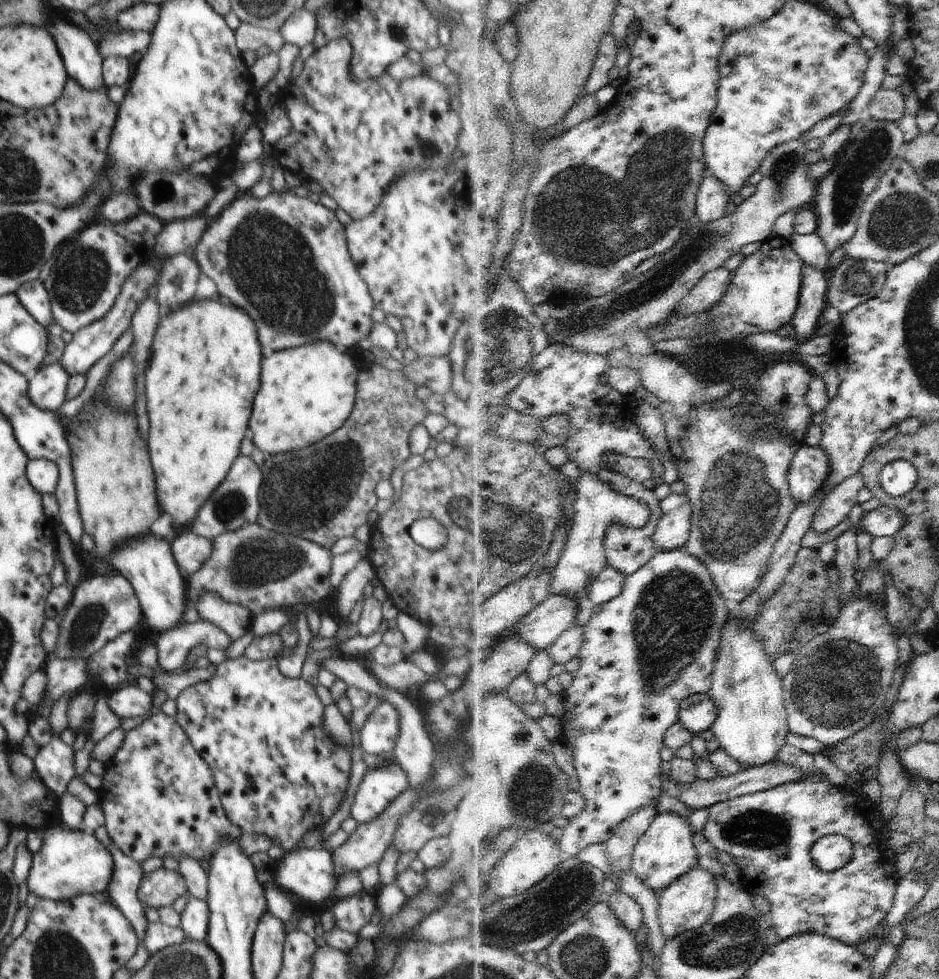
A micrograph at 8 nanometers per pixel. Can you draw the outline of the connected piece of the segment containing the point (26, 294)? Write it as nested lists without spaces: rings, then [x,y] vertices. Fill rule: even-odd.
[[[42,280],[26,282],[15,293],[20,304],[26,308],[26,312],[31,314],[36,322],[40,322],[44,328],[52,324],[54,320],[51,302]]]

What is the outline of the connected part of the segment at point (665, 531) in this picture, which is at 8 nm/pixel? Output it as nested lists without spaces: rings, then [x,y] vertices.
[[[671,494],[662,501],[664,516],[654,535],[657,552],[678,550],[687,546],[693,528],[691,498],[685,494]]]

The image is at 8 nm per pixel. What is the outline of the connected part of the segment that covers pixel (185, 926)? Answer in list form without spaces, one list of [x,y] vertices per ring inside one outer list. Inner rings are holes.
[[[189,895],[186,908],[181,914],[181,927],[186,934],[186,939],[196,942],[206,941],[208,920],[210,920],[210,912],[208,912],[207,902]]]

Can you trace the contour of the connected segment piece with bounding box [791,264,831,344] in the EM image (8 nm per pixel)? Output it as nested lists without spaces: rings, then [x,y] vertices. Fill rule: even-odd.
[[[806,265],[804,268],[803,298],[796,318],[791,325],[794,328],[794,340],[799,344],[806,343],[816,337],[816,332],[823,325],[823,314],[829,307],[828,288],[830,288],[831,274],[828,270]]]

